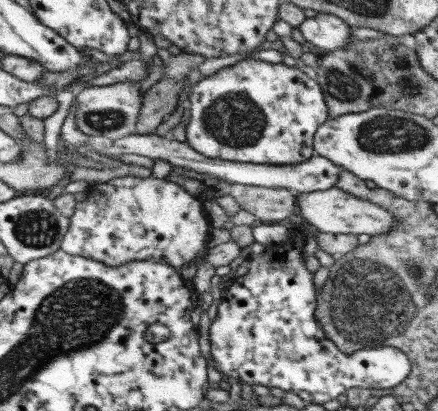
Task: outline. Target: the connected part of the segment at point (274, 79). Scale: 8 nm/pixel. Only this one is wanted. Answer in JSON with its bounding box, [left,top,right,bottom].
[186,60,329,165]

